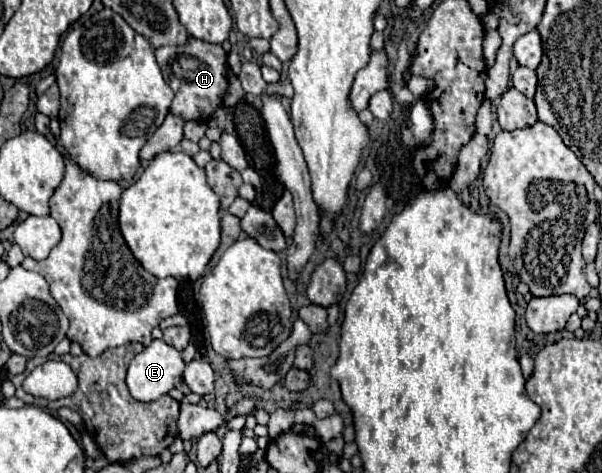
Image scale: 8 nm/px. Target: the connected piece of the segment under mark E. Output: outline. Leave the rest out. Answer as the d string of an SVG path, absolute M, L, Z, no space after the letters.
M154 339L132 359L126 385L136 401L150 403L170 393L182 381L182 371L184 361L180 351L166 345L162 339Z

